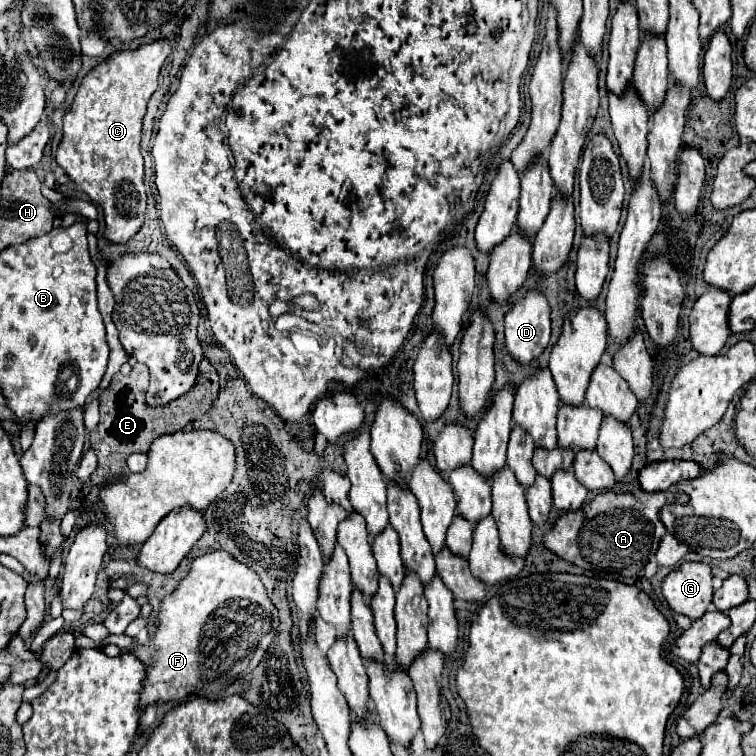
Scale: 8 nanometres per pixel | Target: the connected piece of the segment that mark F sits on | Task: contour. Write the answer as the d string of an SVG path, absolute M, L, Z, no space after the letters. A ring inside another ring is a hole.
M213 551L195 559L189 575L169 597L163 599L159 621L161 623L151 643L133 649L147 667L147 679L141 691L143 709L157 701L185 701L193 695L213 697L223 691L223 683L227 685L241 673L253 671L265 657L265 651L279 629L279 611L273 607L261 577L249 569L249 565L233 559L227 551Z

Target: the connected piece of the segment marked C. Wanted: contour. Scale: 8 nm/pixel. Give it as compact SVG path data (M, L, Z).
M169 39L143 43L131 51L115 51L83 77L75 101L63 117L63 139L55 159L65 169L65 173L77 183L77 187L85 191L93 199L93 203L103 207L103 215L107 223L105 237L113 243L127 243L143 225L147 195L143 185L143 155L139 149L141 125L143 125L147 101L157 89L159 71L163 61L169 57L169 53L171 53Z

